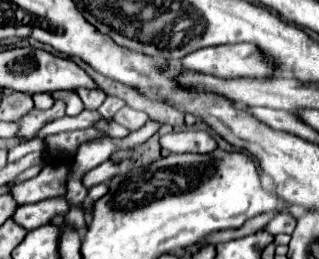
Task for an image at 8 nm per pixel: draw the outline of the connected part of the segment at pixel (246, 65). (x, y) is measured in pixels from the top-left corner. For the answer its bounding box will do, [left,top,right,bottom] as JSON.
[182,44,276,78]

